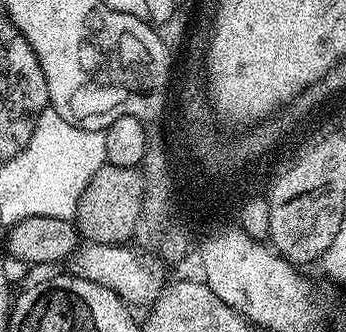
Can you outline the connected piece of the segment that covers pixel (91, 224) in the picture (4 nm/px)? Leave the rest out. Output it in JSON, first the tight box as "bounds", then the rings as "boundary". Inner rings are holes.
{"bounds":[75,164,144,244],"boundary":[[[104,164],[87,182],[79,198],[75,223],[82,241],[91,244],[125,244],[141,224],[144,183],[136,168]]]}

